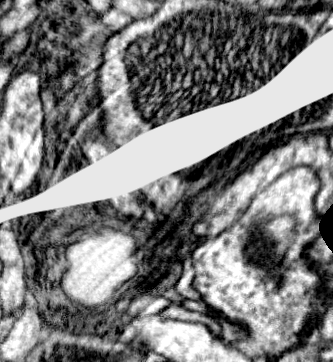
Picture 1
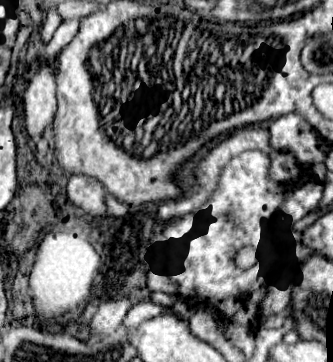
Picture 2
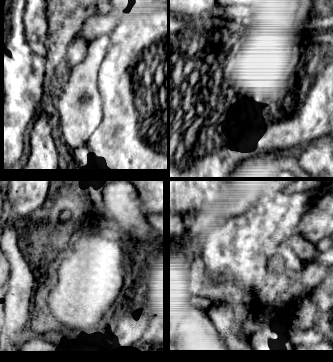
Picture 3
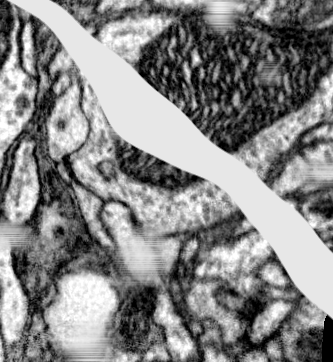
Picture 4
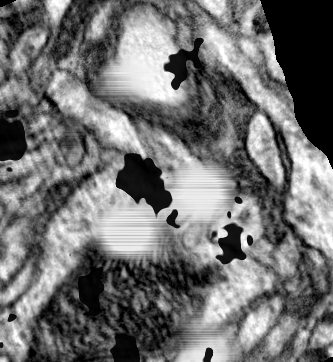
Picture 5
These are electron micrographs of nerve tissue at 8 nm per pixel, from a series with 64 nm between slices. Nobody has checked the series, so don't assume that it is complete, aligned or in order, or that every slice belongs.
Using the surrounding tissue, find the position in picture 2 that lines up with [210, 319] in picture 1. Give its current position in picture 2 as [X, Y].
[176, 313]

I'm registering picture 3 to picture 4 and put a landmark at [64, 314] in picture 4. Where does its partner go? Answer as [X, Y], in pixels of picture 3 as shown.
[66, 295]

